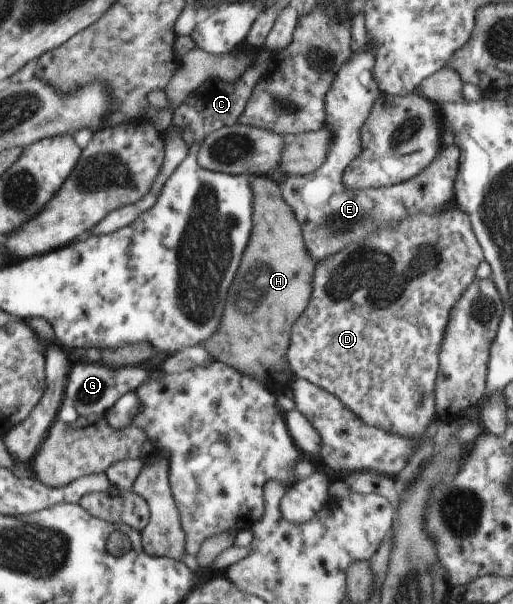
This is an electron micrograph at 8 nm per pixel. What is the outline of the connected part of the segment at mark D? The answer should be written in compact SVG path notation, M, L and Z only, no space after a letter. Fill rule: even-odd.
M443 209L440 213L415 213L405 217L403 221L399 221L393 227L383 227L369 235L365 241L367 243L359 243L359 245L347 245L345 249L325 257L325 261L315 263L315 271L313 271L313 279L311 279L311 297L309 303L303 313L297 317L297 321L293 321L291 333L289 333L289 345L287 345L287 371L294 378L305 379L320 389L327 390L334 397L341 401L345 408L348 408L355 417L359 417L359 421L371 425L371 427L381 427L389 433L395 433L399 437L409 437L411 441L419 441L421 445L417 445L417 449L413 449L413 455L409 457L407 465L404 469L395 475L394 486L396 490L405 489L405 483L409 483L413 477L419 475L419 467L427 465L431 453L435 450L435 443L425 435L427 427L431 425L435 417L433 411L433 385L435 385L435 377L437 377L438 367L438 347L441 344L445 325L449 321L449 309L453 307L453 303L459 299L459 295L463 295L468 285L476 279L475 269L477 265L484 260L484 253L480 243L476 239L475 231L471 226L471 219L468 214L457 209Z

